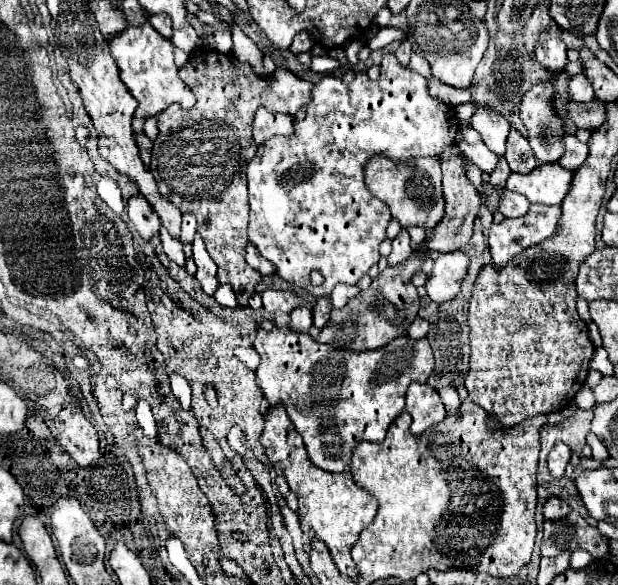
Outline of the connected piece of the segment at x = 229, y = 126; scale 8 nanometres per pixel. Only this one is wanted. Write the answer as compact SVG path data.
M200 49L196 51L186 65L178 71L180 79L192 89L196 95L196 105L192 109L182 109L180 105L170 105L166 111L158 115L158 137L152 147L152 163L150 171L158 183L158 191L180 211L194 213L198 219L198 233L206 243L206 251L212 261L218 265L218 283L228 283L234 287L236 299L240 305L248 305L250 295L260 283L262 275L254 271L244 261L244 247L248 243L246 227L248 227L248 191L246 191L246 163L256 153L256 143L250 135L250 119L256 107L266 107L272 113L298 113L308 107L312 101L314 83L300 79L286 67L278 67L272 75L258 75L254 67L246 61L236 59L232 53L220 53L216 49Z

